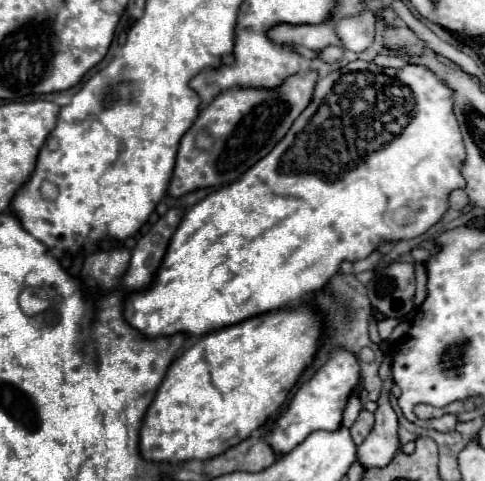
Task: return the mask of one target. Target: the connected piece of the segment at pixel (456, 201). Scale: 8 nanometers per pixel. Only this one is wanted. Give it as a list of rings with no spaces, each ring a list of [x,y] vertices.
[[[455,189],[455,191],[449,193],[449,207],[451,207],[451,209],[461,211],[461,209],[467,207],[467,203],[469,203],[469,201],[467,201],[467,195],[465,195],[463,189]]]

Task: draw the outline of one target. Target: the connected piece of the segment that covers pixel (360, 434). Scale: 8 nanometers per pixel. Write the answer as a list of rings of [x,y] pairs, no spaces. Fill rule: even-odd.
[[[361,409],[361,413],[359,413],[357,421],[355,421],[355,423],[353,423],[353,427],[351,427],[351,437],[353,437],[355,445],[361,445],[361,443],[363,443],[365,435],[367,435],[367,433],[369,433],[369,429],[373,427],[373,423],[375,423],[373,413],[369,413],[367,409]]]

